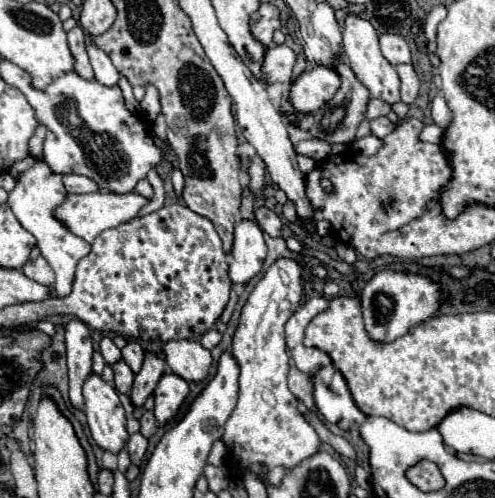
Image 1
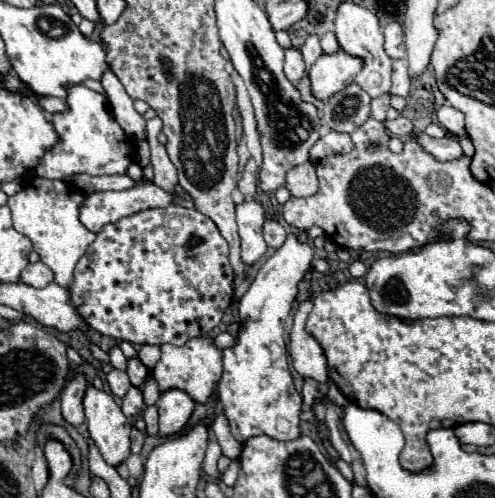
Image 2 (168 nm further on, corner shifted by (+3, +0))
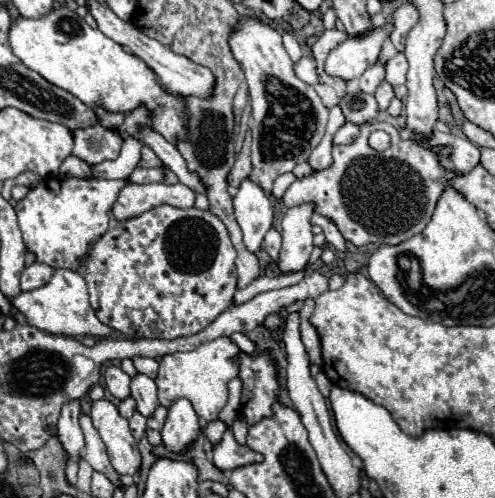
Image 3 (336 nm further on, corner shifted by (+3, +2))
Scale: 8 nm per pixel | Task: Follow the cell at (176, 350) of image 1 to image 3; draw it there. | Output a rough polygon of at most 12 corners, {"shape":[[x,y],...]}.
{"shape":[[226,336],[160,360],[158,402],[188,398],[210,422],[238,376]]}

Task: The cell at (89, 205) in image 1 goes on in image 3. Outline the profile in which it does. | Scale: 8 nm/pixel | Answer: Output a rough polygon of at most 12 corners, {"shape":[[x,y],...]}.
{"shape":[[128,184],[112,216],[128,220],[154,206],[190,208],[184,184]]}

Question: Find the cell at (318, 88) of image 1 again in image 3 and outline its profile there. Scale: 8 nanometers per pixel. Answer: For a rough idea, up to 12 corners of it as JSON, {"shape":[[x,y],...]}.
{"shape":[[390,24],[344,40],[328,54],[326,74],[346,82],[378,60]]}

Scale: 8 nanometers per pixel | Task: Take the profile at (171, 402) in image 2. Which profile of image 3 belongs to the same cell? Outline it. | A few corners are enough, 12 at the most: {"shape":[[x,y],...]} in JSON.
{"shape":[[178,398],[166,416],[162,442],[184,452],[198,436],[198,414]]}

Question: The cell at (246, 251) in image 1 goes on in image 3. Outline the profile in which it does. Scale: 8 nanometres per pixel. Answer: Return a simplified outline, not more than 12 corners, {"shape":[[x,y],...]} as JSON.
{"shape":[[244,180],[234,214],[246,248],[256,252],[274,222],[274,210],[258,184]]}

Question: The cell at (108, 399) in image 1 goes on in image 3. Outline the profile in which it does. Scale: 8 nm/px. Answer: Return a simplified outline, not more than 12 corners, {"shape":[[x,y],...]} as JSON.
{"shape":[[92,402],[90,418],[114,470],[134,474],[140,452],[118,408]]}

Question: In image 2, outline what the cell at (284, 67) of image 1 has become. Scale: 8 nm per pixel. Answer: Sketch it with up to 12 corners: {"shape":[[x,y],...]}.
{"shape":[[286,50],[284,72],[292,84],[304,76],[300,50]]}

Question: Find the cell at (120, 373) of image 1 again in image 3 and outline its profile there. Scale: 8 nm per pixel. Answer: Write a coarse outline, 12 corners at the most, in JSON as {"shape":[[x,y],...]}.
{"shape":[[110,366],[104,382],[118,400],[130,396],[130,376]]}

